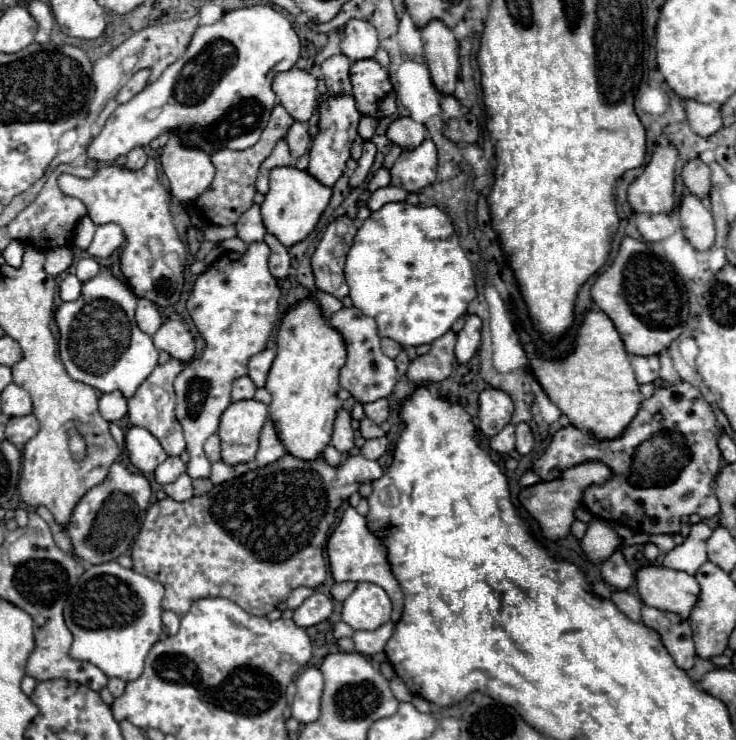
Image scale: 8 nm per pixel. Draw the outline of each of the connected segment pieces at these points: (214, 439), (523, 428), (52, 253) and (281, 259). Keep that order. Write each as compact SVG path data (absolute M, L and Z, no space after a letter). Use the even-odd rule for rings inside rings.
M217 434L209 436L209 440L205 442L205 454L209 456L211 462L219 462L221 460L221 454L219 454L219 436Z
M519 424L517 426L517 442L515 442L515 450L519 454L529 454L533 448L533 434L531 434L531 428L527 424Z
M61 246L61 248L53 248L47 252L47 260L45 260L45 272L51 276L61 276L69 270L69 266L73 264L73 252L69 246Z
M271 234L265 236L265 244L271 248L271 258L269 258L269 270L275 278L287 278L289 268L291 268L291 258L287 248Z

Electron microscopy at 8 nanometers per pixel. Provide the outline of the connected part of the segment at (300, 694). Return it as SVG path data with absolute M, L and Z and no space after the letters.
M305 668L297 680L297 694L291 706L291 716L299 724L311 724L321 714L321 694L323 694L323 676L319 668Z

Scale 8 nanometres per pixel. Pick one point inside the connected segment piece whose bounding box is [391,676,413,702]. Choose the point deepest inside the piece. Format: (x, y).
(399, 690)

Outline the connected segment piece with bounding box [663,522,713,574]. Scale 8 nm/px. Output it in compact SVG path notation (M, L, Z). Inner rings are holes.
M703 522L693 524L689 538L681 546L675 546L671 552L665 554L663 566L681 570L687 574L695 574L701 568L701 564L707 562L705 546L711 534L713 534L713 528L709 528L707 524Z

